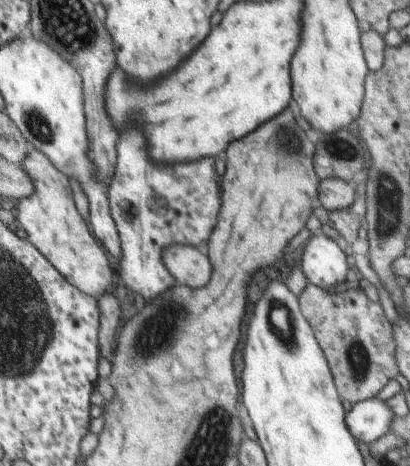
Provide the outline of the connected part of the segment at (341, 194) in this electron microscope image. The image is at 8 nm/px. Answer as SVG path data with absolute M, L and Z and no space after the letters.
M335 177L325 178L319 183L317 203L327 211L339 211L349 208L354 203L355 196L356 191L349 182Z

